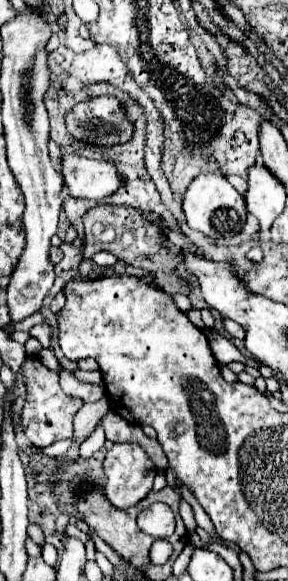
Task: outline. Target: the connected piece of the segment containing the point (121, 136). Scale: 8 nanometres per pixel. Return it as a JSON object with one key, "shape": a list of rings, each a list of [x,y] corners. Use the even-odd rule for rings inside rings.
{"shape":[[[111,96],[93,98],[77,104],[67,114],[67,130],[89,144],[113,146],[127,142],[133,134],[133,124],[125,118],[119,100]]]}

